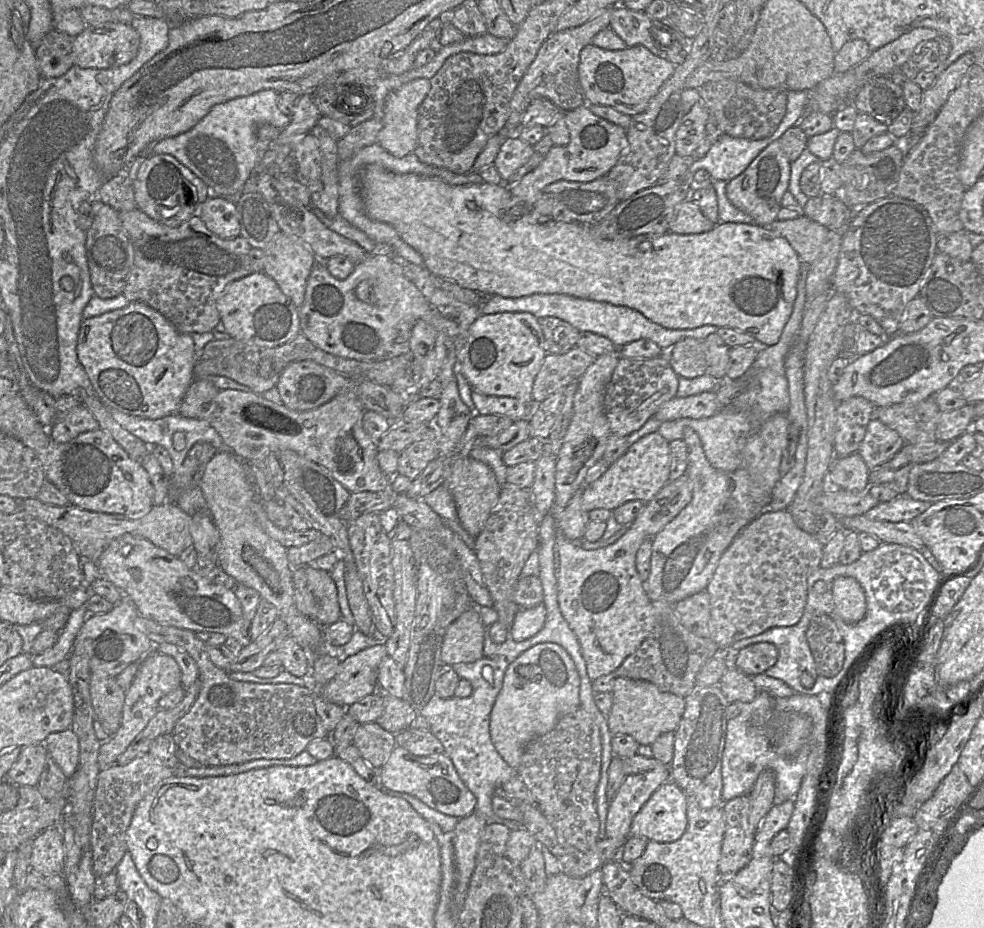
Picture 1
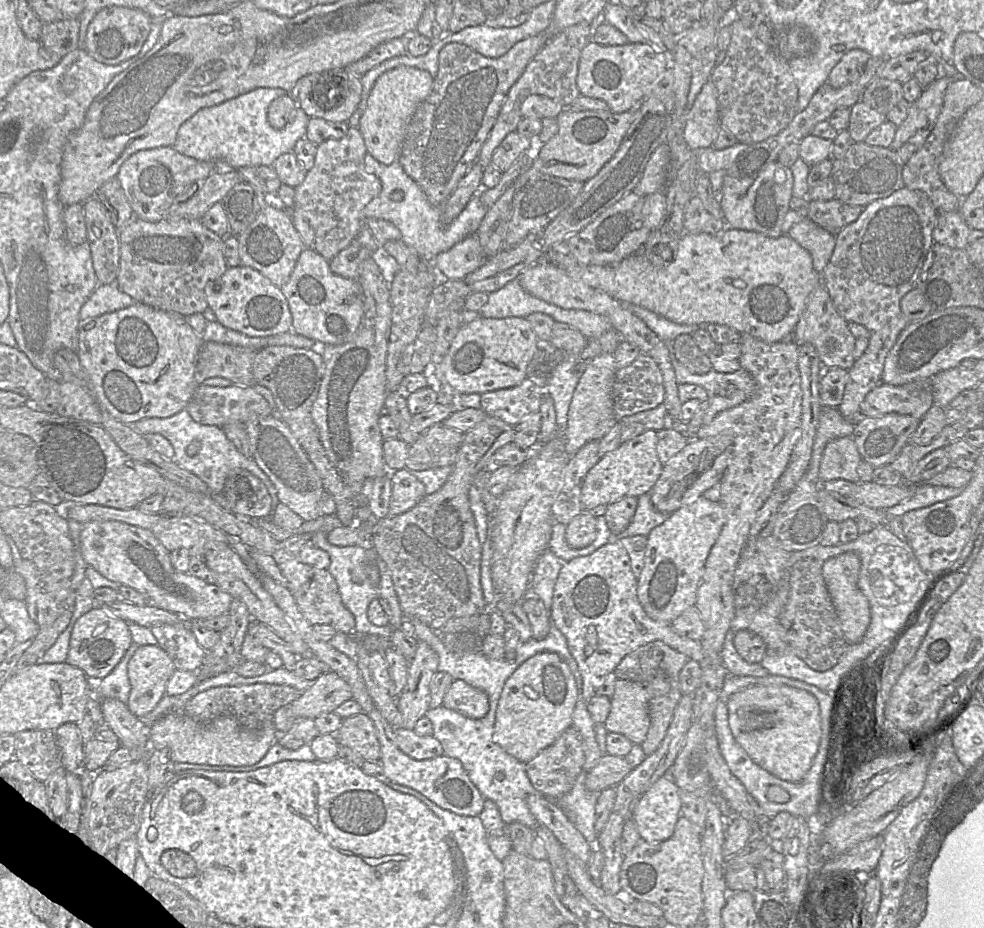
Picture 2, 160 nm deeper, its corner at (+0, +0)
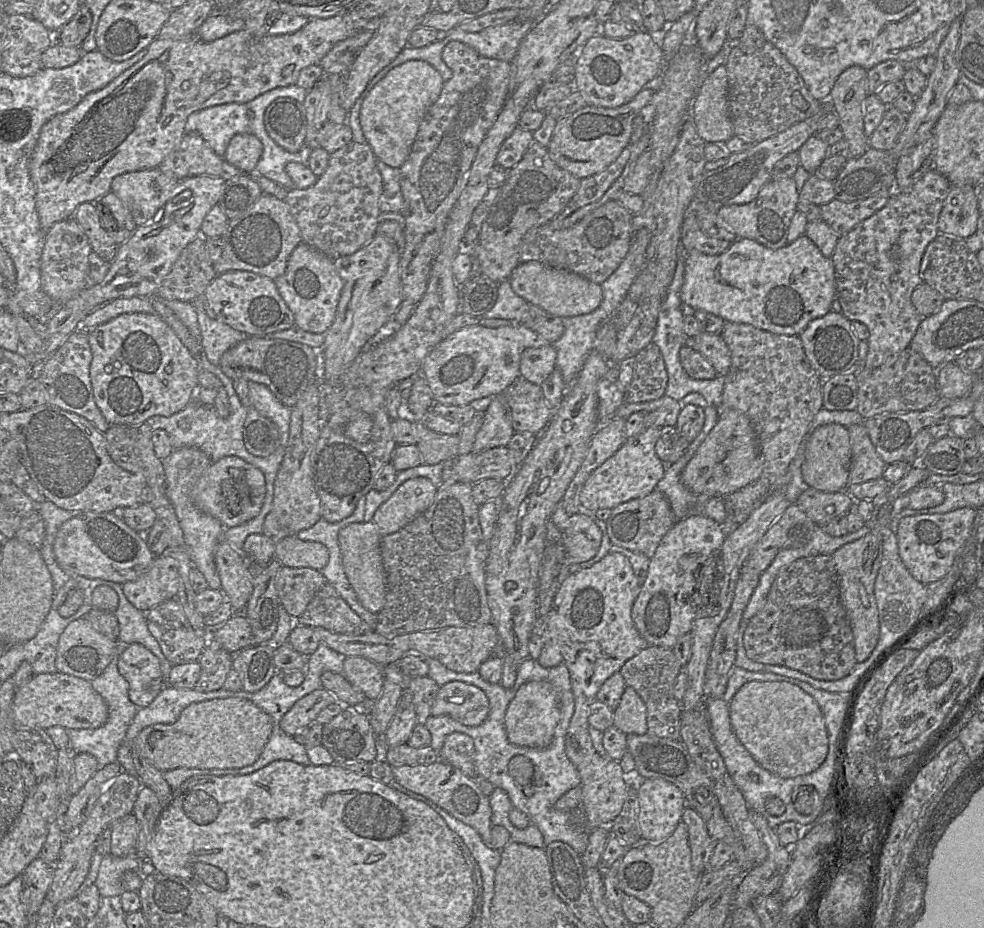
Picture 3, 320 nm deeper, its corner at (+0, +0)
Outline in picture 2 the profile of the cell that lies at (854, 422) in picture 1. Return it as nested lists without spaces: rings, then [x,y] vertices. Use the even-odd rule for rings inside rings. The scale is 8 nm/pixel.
[[[904,186],[886,198],[869,203],[856,221],[836,235],[834,251],[822,272],[823,284],[840,315],[848,322],[865,326],[871,334],[866,351],[848,370],[849,378],[843,399],[837,408],[849,421],[855,422],[861,417],[861,405],[865,397],[882,382],[885,359],[902,330],[909,324],[902,314],[901,300],[918,285],[926,256],[934,243],[932,233],[938,217],[938,212],[924,192]]]

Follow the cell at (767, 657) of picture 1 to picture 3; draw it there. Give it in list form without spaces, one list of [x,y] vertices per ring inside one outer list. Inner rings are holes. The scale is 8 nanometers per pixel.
[[[832,554],[801,557],[782,570],[765,605],[749,621],[743,642],[747,656],[755,662],[786,666],[819,680],[847,676],[857,661]]]

